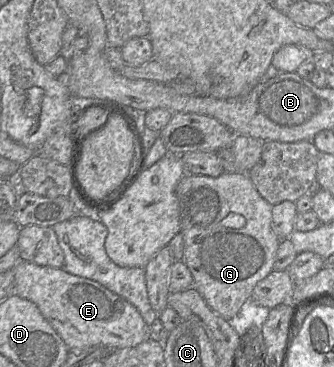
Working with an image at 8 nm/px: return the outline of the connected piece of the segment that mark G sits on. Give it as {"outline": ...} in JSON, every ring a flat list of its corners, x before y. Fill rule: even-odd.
{"outline":[[223,173,218,177,185,174,176,187,181,234,184,242,182,261,189,268,193,286,207,305,225,320,233,318,251,296,256,284,273,271,280,239,272,228,272,206,257,191,247,173]]}

